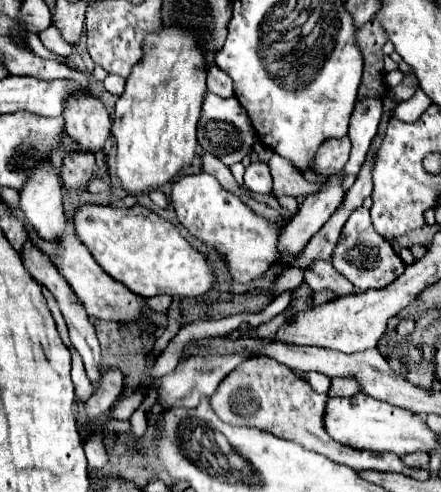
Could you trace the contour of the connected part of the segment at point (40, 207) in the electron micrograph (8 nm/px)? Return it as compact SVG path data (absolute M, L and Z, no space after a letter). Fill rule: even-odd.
M34 169L34 177L20 191L20 205L26 219L42 239L62 237L66 231L66 219L62 211L62 193L56 169Z

